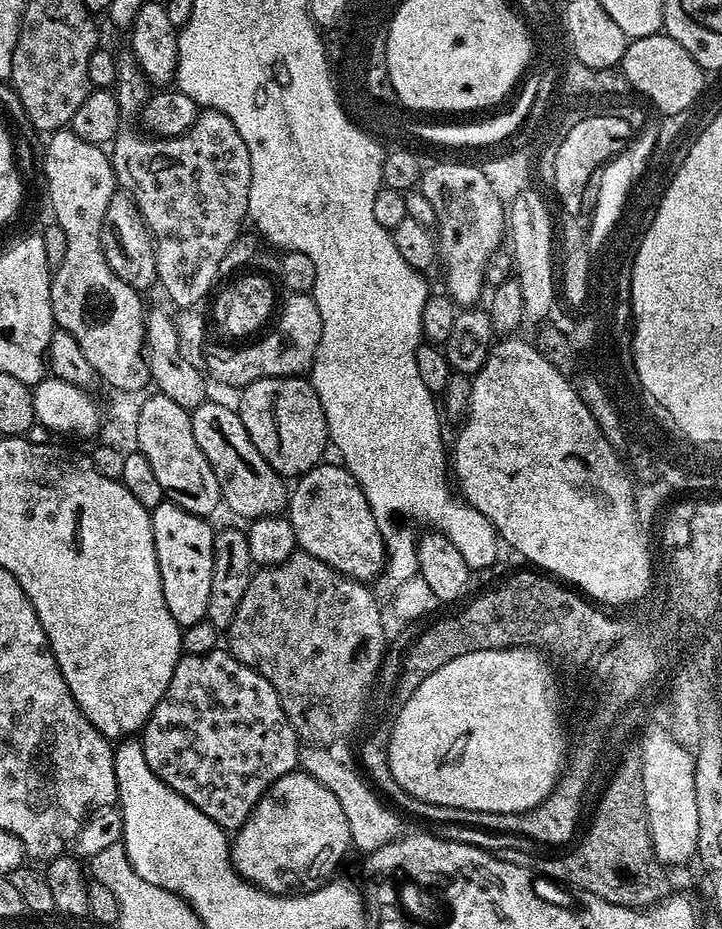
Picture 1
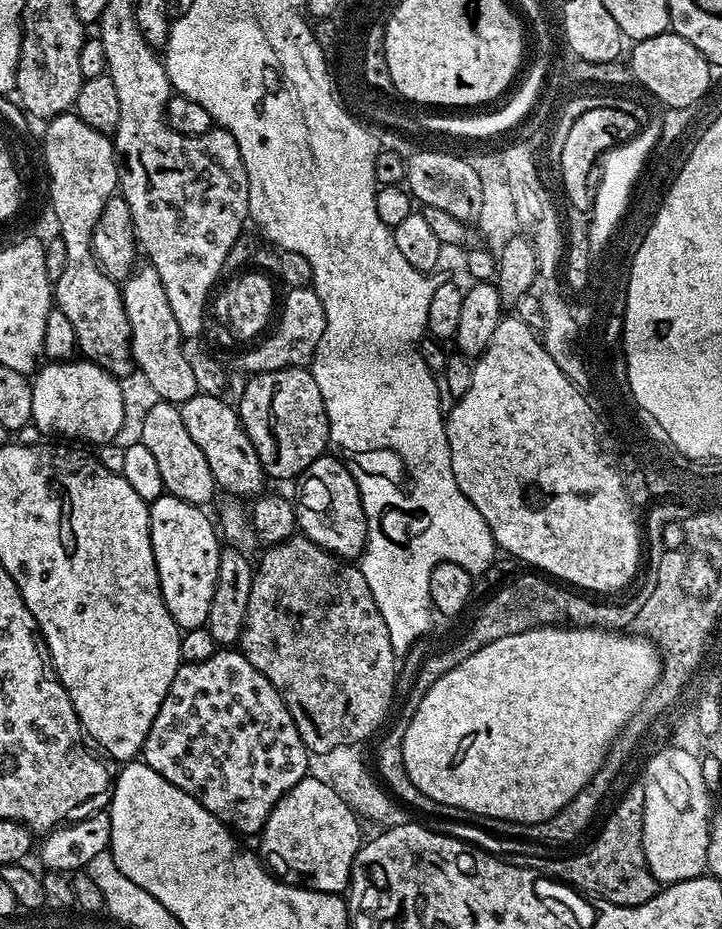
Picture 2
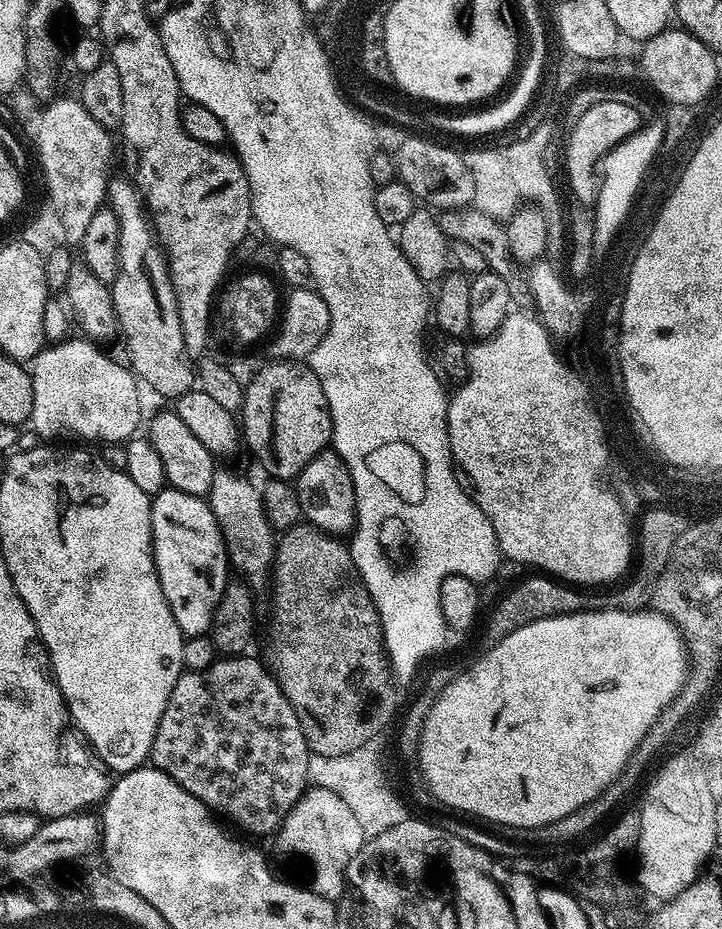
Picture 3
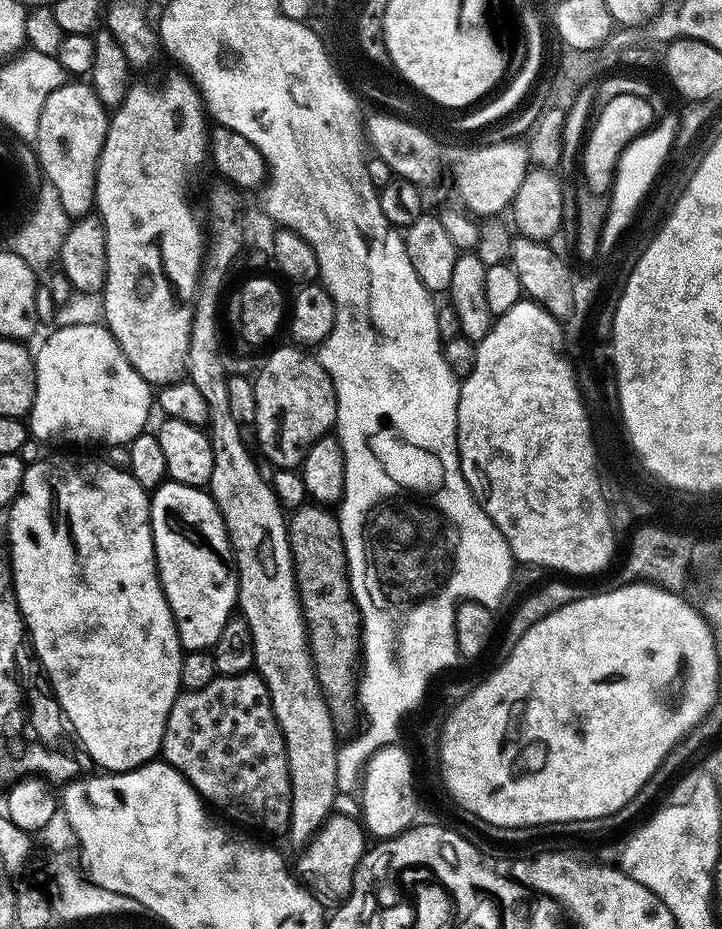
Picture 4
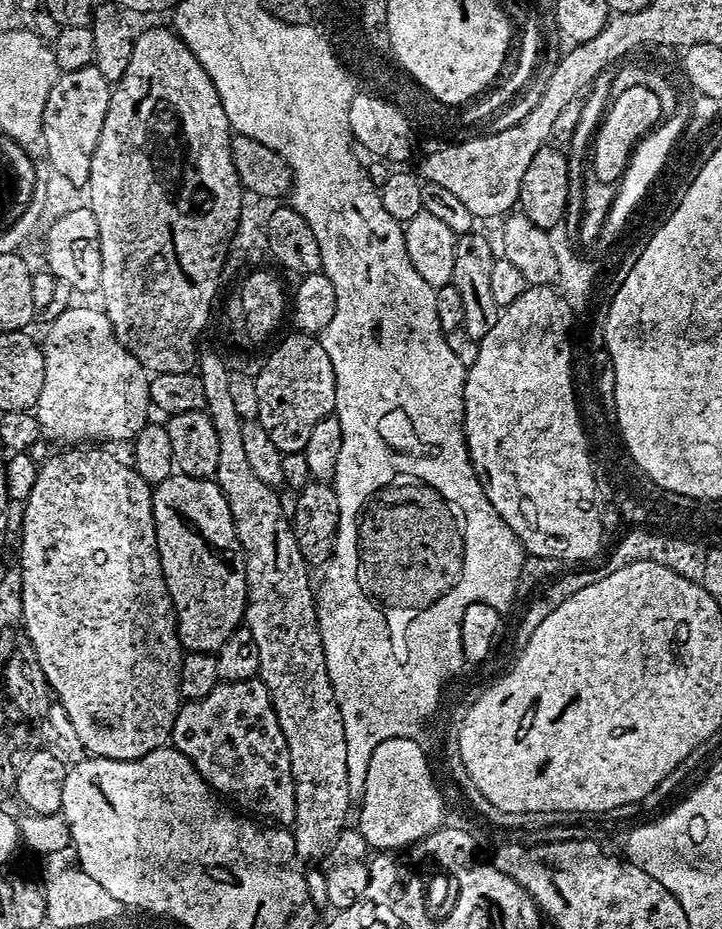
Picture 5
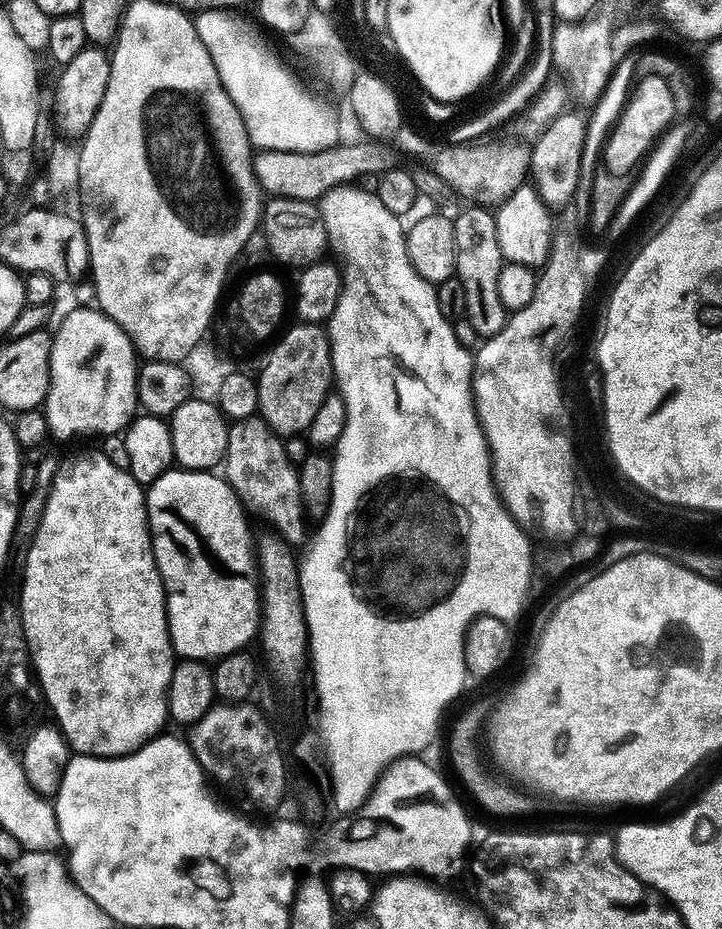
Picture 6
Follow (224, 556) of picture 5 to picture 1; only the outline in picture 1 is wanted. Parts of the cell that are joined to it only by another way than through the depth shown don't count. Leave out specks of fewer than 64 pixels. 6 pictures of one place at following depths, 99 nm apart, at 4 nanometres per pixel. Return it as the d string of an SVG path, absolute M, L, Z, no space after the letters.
M165 502L151 509L152 529L154 530L154 546L156 557L160 567L162 578L162 594L166 598L166 606L179 624L181 629L194 626L194 622L205 619L208 614L208 603L210 602L210 574L214 566L214 554L212 553L212 537L214 528L208 525L209 521L203 516L195 516L192 512L182 510L171 502Z

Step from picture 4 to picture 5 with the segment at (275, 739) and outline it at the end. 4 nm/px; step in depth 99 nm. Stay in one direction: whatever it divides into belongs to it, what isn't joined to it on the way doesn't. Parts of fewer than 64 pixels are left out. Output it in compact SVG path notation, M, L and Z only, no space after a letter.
M261 680L221 682L214 686L214 690L210 690L210 694L206 694L206 698L181 703L174 718L170 744L194 765L196 773L207 782L213 793L219 794L225 801L233 800L228 802L241 813L261 816L256 818L291 829L294 818L294 778L290 770L290 750L286 750L282 726L278 726L272 699Z

